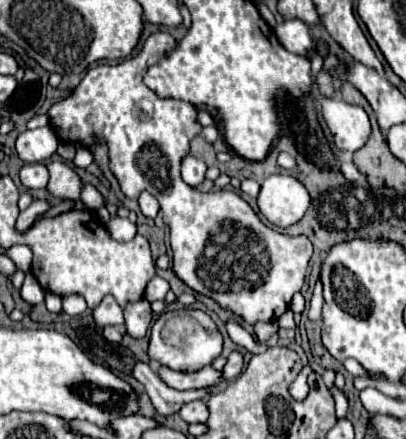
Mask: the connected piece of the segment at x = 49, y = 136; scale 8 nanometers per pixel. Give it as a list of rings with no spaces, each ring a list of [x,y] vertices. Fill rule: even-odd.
[[[52,126],[26,130],[16,140],[18,156],[24,162],[44,162],[56,152],[56,148],[58,148],[58,138]]]

